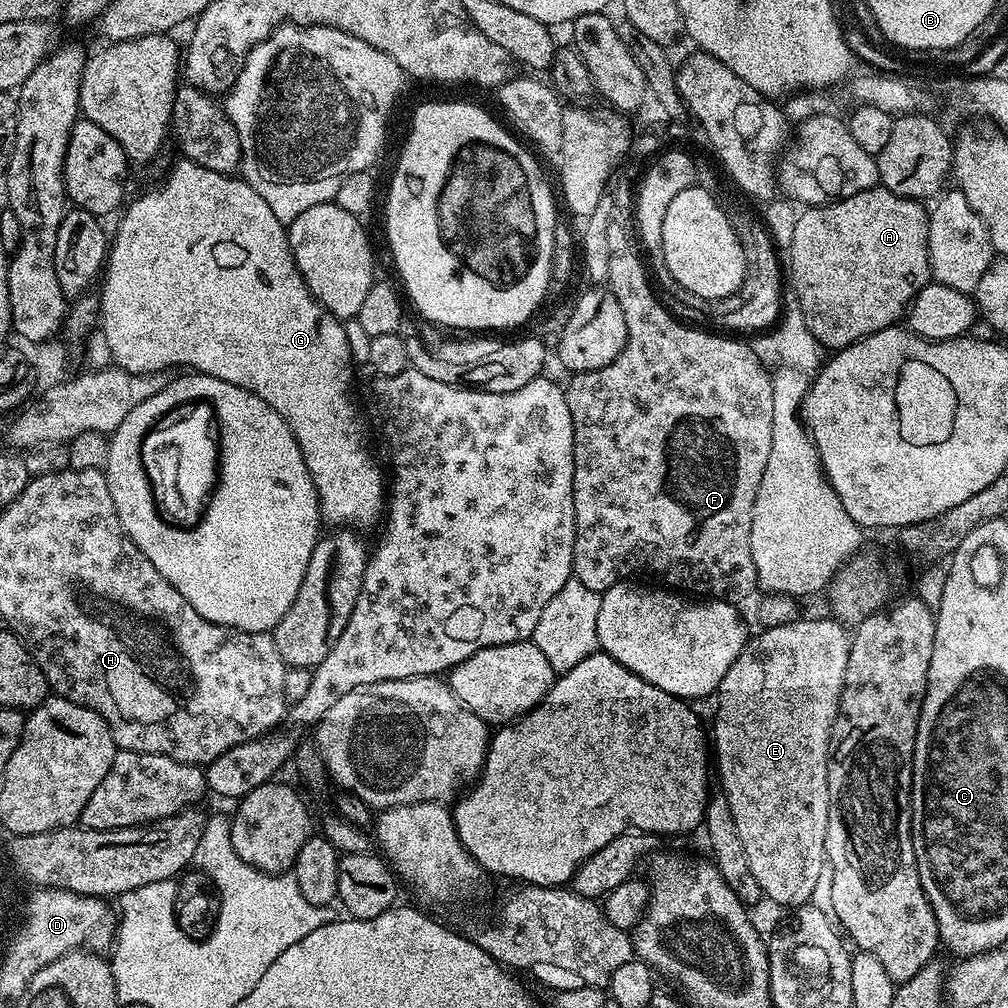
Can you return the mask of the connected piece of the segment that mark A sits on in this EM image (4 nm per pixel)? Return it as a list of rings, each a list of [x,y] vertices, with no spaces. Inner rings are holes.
[[[877,186],[832,204],[808,206],[796,217],[792,255],[792,284],[810,334],[826,350],[839,350],[901,323],[908,305],[930,282],[928,212],[919,200]]]

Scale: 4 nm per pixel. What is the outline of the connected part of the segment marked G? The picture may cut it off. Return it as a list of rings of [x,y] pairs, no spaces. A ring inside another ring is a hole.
[[[185,158],[180,162],[181,164],[173,166],[172,173],[165,178],[161,188],[138,197],[132,205],[129,203],[123,209],[124,217],[116,228],[116,236],[114,232],[111,237],[106,267],[102,272],[104,289],[98,292],[98,324],[104,330],[107,344],[110,345],[112,364],[135,376],[143,376],[145,372],[168,372],[172,368],[188,369],[196,374],[216,376],[222,382],[230,382],[239,391],[249,392],[255,399],[264,400],[266,406],[273,408],[277,416],[284,419],[284,424],[290,426],[302,450],[302,463],[310,470],[311,480],[320,499],[319,519],[323,523],[325,520],[332,524],[328,526],[343,526],[348,530],[365,530],[379,520],[381,523],[386,512],[386,476],[385,473],[384,476],[380,473],[380,468],[364,441],[364,428],[360,425],[356,404],[352,401],[352,348],[348,345],[348,332],[344,329],[347,327],[310,294],[300,271],[296,269],[287,227],[278,218],[274,218],[274,210],[266,206],[266,198],[262,198],[258,190],[235,175],[216,173]]]

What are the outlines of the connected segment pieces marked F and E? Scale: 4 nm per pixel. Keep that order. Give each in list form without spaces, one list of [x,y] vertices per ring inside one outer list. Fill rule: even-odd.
[[[612,222],[609,226],[608,236],[609,248],[612,253],[610,254],[609,276],[606,284],[614,294],[614,298],[618,298],[618,306],[622,306],[622,314],[626,317],[626,334],[628,337],[626,338],[626,346],[622,350],[622,354],[618,354],[618,358],[614,358],[614,362],[610,362],[598,370],[575,373],[575,375],[571,377],[572,381],[570,381],[569,384],[566,384],[566,387],[564,388],[566,402],[570,406],[570,418],[574,422],[574,514],[576,515],[576,537],[574,538],[574,546],[572,547],[573,577],[578,582],[582,582],[582,586],[586,586],[595,592],[602,593],[610,586],[614,586],[618,580],[648,578],[644,576],[653,576],[653,578],[656,579],[653,581],[659,582],[661,585],[667,586],[672,590],[683,590],[685,593],[696,592],[688,594],[695,594],[700,598],[741,602],[740,600],[746,599],[752,591],[757,591],[758,588],[756,583],[756,571],[754,570],[754,558],[750,554],[750,522],[752,521],[752,511],[754,510],[754,498],[758,494],[758,486],[762,486],[762,473],[766,470],[766,461],[770,459],[770,434],[774,434],[774,390],[772,389],[772,378],[769,369],[766,367],[765,361],[761,360],[760,357],[756,355],[756,351],[753,350],[751,343],[745,342],[745,344],[743,344],[743,342],[740,341],[743,339],[729,338],[724,334],[720,334],[720,337],[711,336],[710,333],[703,332],[700,328],[688,329],[682,321],[675,320],[675,318],[672,317],[658,301],[656,301],[656,296],[652,293],[651,286],[648,285],[648,276],[644,273],[644,268],[646,269],[645,261],[642,259],[641,253],[638,251],[637,245],[634,243],[630,232],[630,237],[628,237],[628,232],[622,225],[618,224],[618,222]]]
[[[797,618],[786,625],[765,627],[760,633],[753,635],[743,650],[738,654],[734,666],[726,670],[726,678],[722,678],[715,693],[716,721],[710,724],[710,740],[714,745],[714,768],[720,771],[722,794],[730,802],[730,814],[734,814],[734,826],[738,826],[738,838],[742,838],[742,847],[746,849],[746,859],[750,862],[750,874],[758,878],[758,886],[765,897],[768,896],[784,910],[801,908],[810,901],[814,892],[822,866],[827,861],[826,826],[830,810],[830,794],[828,793],[828,754],[832,751],[832,727],[836,717],[840,715],[840,695],[844,689],[846,678],[846,662],[850,658],[852,638],[849,629],[835,618],[828,620],[804,620]]]

